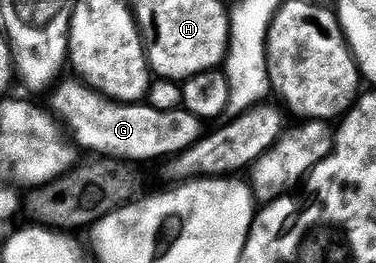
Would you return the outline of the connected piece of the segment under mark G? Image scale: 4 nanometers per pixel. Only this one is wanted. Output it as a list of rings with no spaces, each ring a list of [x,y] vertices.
[[[61,80],[55,86],[56,94],[52,97],[50,109],[81,150],[93,149],[91,152],[96,155],[145,163],[156,161],[159,157],[175,158],[195,145],[205,132],[205,122],[183,107],[174,111],[158,111],[147,103],[114,101],[99,93],[87,81],[75,80]]]

